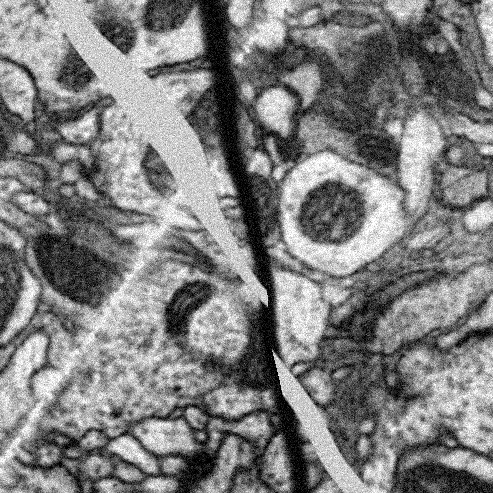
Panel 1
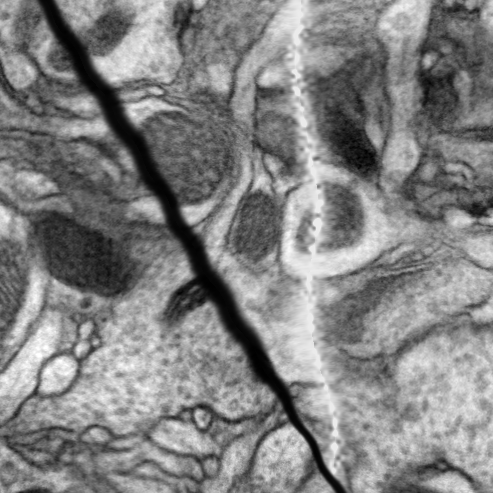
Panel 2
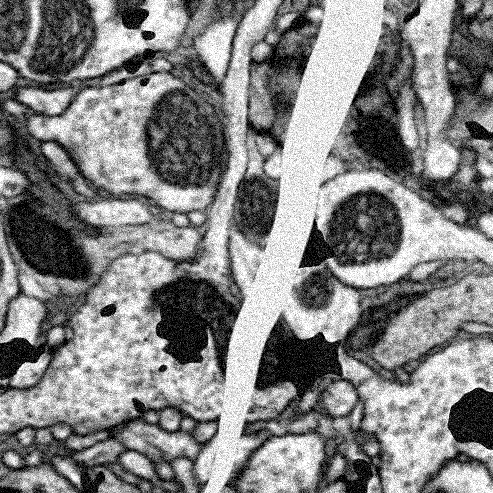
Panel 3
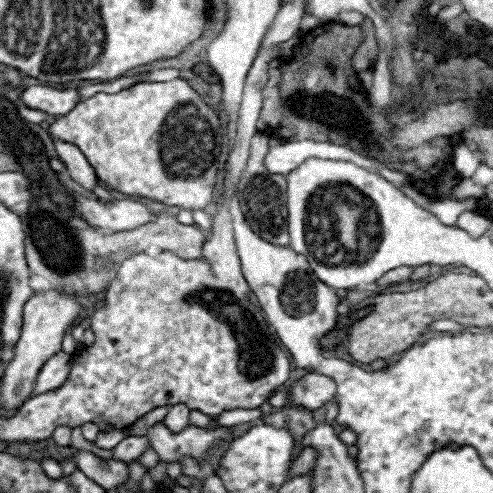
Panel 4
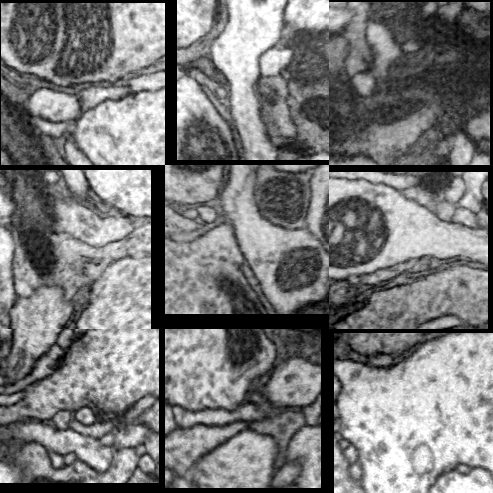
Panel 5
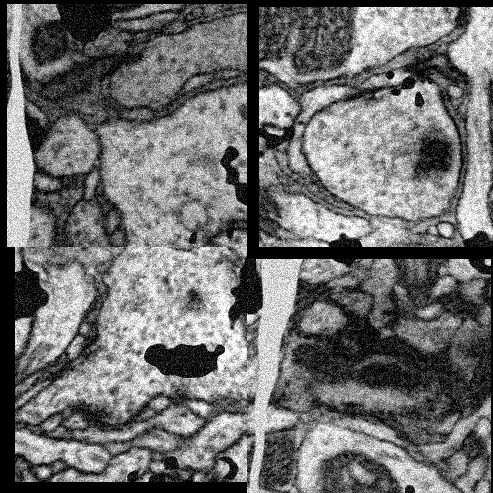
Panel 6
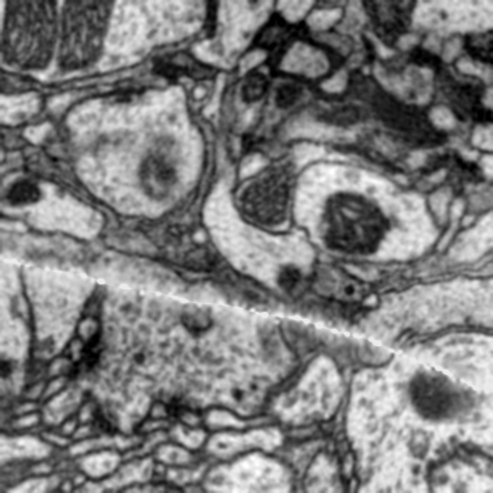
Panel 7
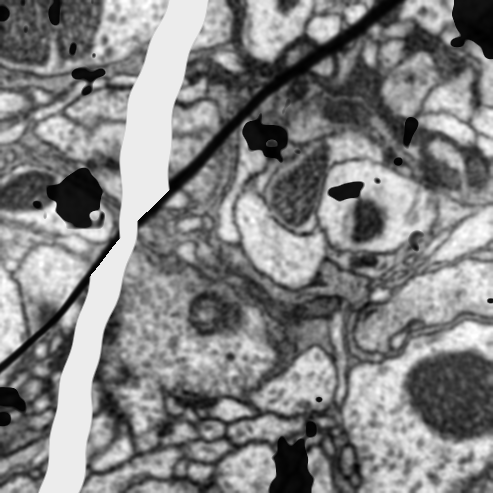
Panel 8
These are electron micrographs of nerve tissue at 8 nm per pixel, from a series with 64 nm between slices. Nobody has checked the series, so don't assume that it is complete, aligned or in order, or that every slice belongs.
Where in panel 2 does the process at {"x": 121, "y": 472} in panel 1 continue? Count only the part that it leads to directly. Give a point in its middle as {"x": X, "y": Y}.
{"x": 147, "y": 470}

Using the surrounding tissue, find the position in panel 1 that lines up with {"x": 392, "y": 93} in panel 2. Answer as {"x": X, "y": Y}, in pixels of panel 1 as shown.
{"x": 401, "y": 75}

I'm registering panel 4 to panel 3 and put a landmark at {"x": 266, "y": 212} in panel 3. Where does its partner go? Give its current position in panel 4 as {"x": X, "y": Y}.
{"x": 272, "y": 211}

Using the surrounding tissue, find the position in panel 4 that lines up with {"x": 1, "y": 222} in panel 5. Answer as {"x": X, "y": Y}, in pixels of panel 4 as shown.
{"x": 6, "y": 210}

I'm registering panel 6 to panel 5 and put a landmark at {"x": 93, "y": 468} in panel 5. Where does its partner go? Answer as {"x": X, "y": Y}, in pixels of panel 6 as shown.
{"x": 85, "y": 477}

